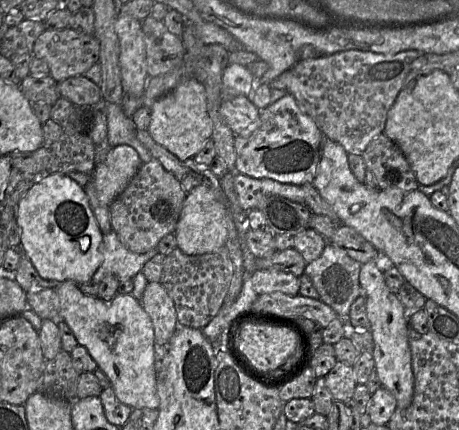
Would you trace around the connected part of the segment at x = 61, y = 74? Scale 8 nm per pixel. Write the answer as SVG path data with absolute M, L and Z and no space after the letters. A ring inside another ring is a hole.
M71 28L44 30L34 43L32 56L43 59L49 66L50 74L56 82L84 75L99 62L99 42L94 35L88 35Z

